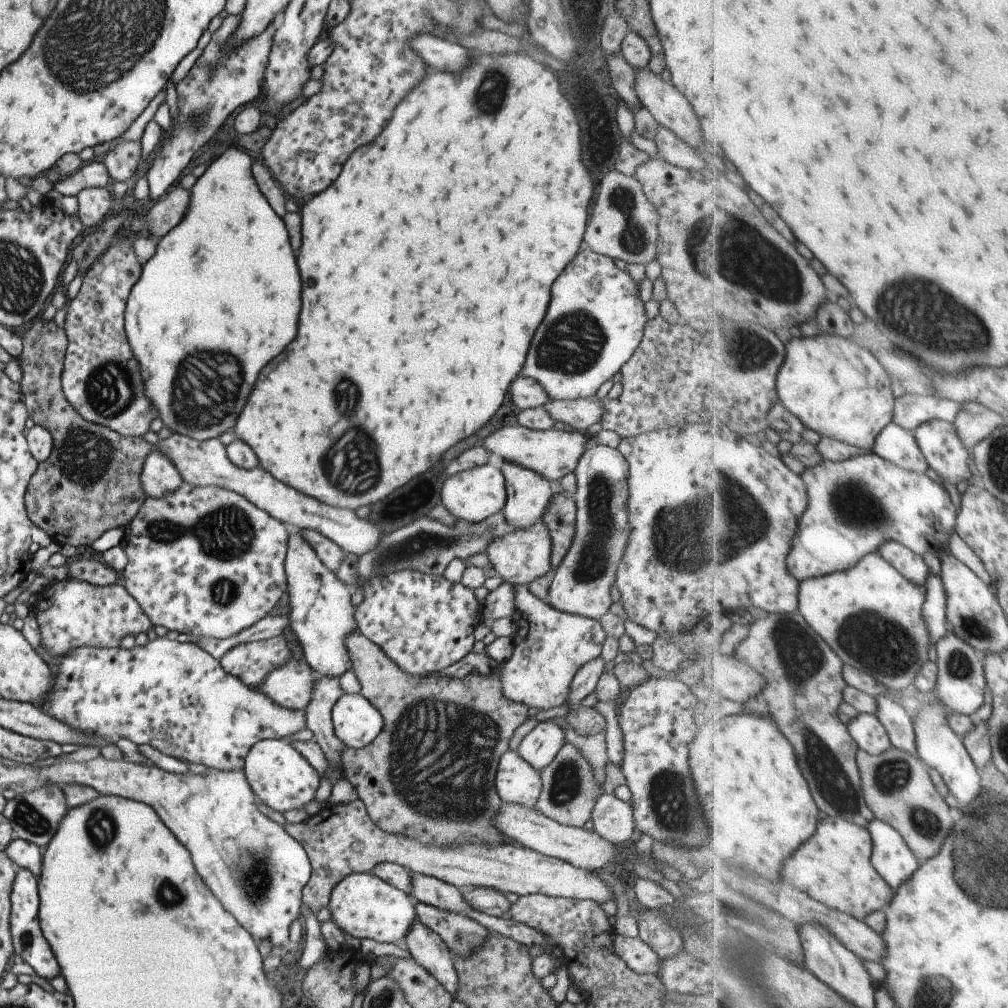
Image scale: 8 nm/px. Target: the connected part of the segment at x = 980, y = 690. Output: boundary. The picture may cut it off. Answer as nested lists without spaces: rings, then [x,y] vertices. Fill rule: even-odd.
[[[948,632],[945,638],[941,638],[937,642],[936,651],[939,676],[937,676],[937,688],[930,697],[941,700],[953,713],[975,717],[975,712],[985,702],[985,690],[988,687],[984,671],[984,656],[955,632]]]

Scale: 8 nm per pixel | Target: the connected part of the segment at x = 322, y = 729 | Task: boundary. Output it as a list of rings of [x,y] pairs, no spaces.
[[[315,675],[315,682],[313,682],[313,692],[309,696],[309,704],[305,706],[305,727],[309,729],[312,734],[312,739],[315,744],[321,749],[321,752],[325,754],[327,758],[327,774],[323,778],[318,778],[318,789],[315,793],[315,800],[317,804],[323,804],[327,802],[329,798],[329,793],[333,785],[342,777],[342,765],[341,760],[339,760],[339,754],[341,750],[345,748],[344,744],[335,736],[333,732],[333,726],[330,719],[330,710],[335,701],[344,693],[341,688],[339,688],[338,678],[325,678]]]

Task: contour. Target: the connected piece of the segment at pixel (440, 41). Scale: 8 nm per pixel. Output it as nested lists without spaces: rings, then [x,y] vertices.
[[[417,34],[413,40],[409,40],[409,48],[420,57],[427,66],[437,70],[461,70],[467,64],[467,48],[447,42],[444,38],[433,34]]]

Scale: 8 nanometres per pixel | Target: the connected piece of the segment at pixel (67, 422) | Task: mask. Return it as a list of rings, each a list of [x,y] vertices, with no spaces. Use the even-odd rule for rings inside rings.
[[[37,319],[21,336],[22,349],[15,357],[21,370],[21,394],[25,396],[25,408],[28,418],[35,425],[43,426],[52,436],[52,449],[43,462],[36,462],[37,468],[29,479],[29,484],[23,496],[25,512],[29,522],[35,524],[56,542],[59,546],[85,546],[93,544],[105,530],[110,528],[126,528],[130,520],[137,514],[143,504],[143,492],[139,484],[139,476],[145,457],[150,453],[152,444],[145,442],[142,437],[126,437],[109,430],[104,426],[87,422],[65,400],[60,385],[63,356],[65,356],[67,339],[65,332],[53,321]]]

